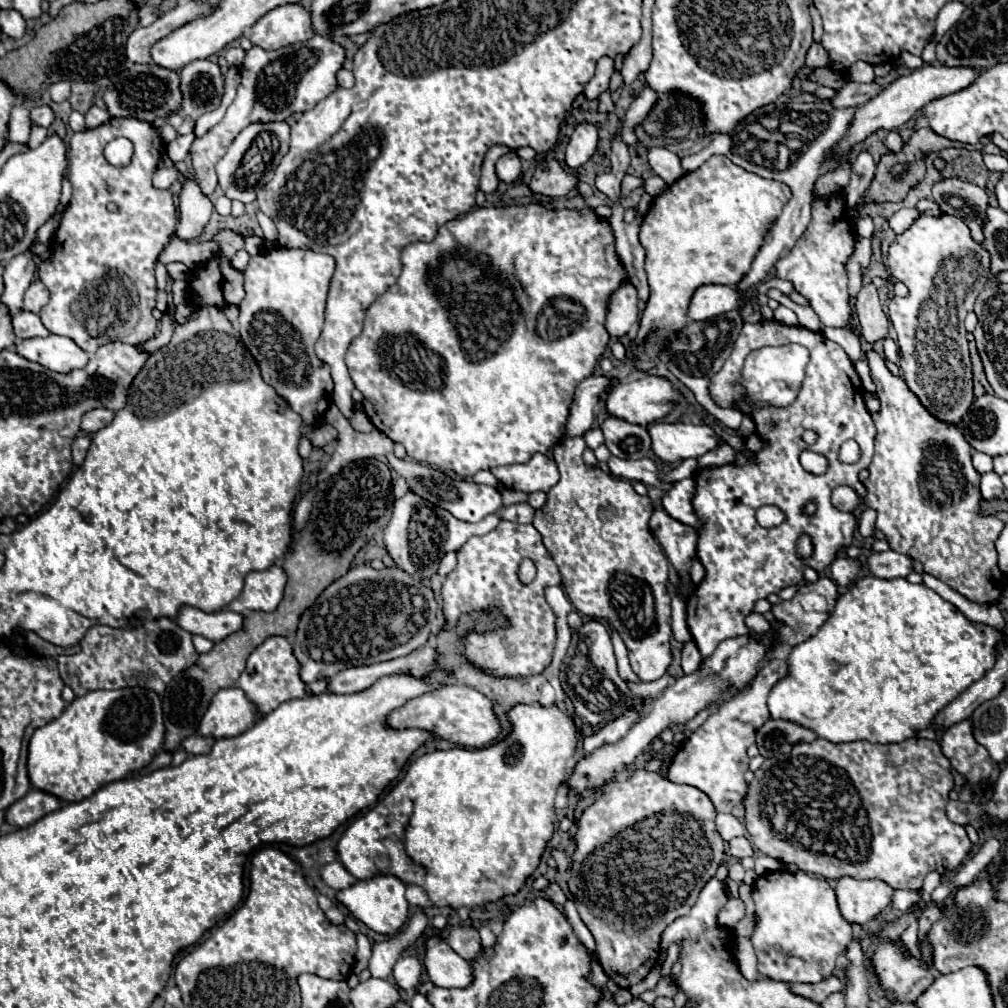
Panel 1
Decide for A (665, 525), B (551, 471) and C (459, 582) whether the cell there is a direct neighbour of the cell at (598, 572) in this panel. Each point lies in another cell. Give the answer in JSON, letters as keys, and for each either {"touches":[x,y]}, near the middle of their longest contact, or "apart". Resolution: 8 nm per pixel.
{"A":{"touches":[658,541]},"B":{"touches":[558,471]},"C":{"touches":[548,551]}}

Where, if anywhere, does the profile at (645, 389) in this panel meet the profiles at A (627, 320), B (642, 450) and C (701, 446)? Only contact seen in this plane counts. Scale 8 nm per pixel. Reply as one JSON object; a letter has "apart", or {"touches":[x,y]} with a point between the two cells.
{"A":"apart","B":{"touches":[626,421]},"C":{"touches":[653,421]}}

